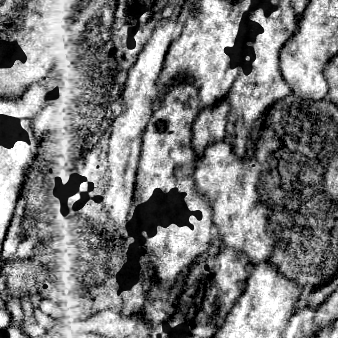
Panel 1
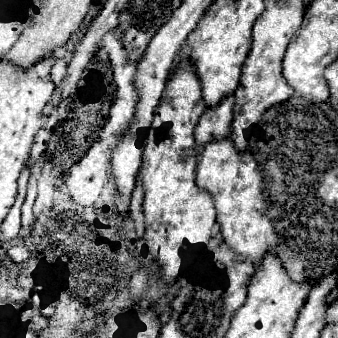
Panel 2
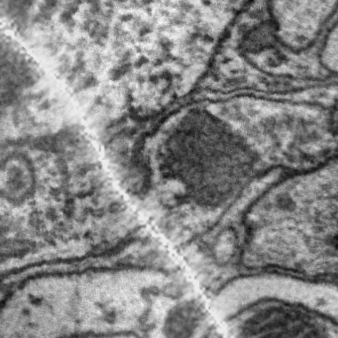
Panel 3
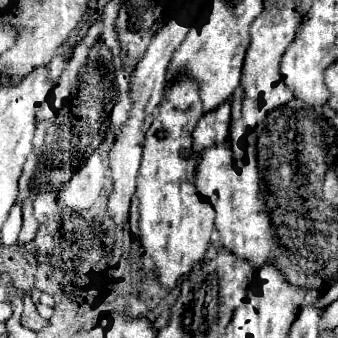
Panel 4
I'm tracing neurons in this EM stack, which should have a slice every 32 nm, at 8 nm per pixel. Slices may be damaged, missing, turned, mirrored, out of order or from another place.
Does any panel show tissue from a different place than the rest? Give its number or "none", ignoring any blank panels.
3

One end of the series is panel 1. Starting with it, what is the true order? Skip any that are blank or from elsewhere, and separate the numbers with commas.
1, 4, 2

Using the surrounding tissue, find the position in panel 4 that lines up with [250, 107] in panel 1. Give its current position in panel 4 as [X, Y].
[250, 115]

